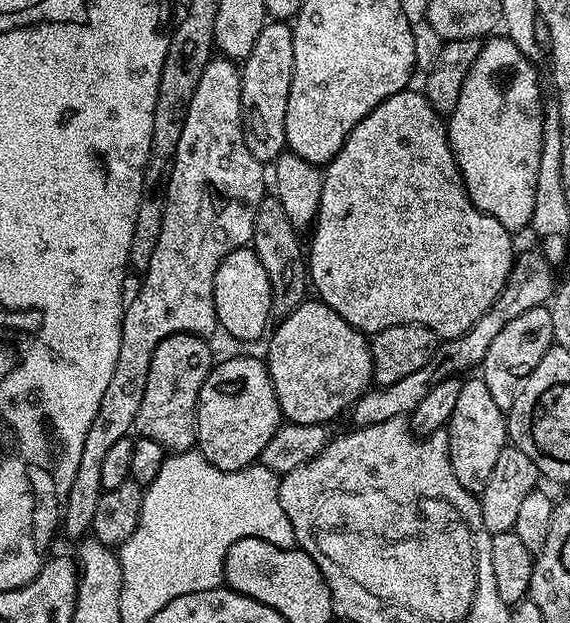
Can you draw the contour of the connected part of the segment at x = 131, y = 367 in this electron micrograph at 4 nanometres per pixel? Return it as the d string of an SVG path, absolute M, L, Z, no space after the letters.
M222 56L212 57L211 62L205 64L205 72L201 72L201 84L197 84L197 92L193 92L193 100L189 100L189 108L181 128L181 140L177 140L177 156L173 160L171 179L167 181L167 203L161 220L161 236L157 236L157 248L153 248L153 260L149 260L149 268L142 275L143 287L136 292L135 299L132 302L130 299L126 303L123 312L123 327L121 328L121 352L117 352L117 368L113 368L113 376L109 380L109 388L105 388L105 396L101 396L101 408L97 408L97 416L93 416L93 424L89 427L89 436L85 436L85 448L81 448L81 462L77 464L77 474L73 476L73 488L69 488L69 496L63 505L61 530L62 533L65 532L69 537L75 538L74 540L82 539L90 531L93 524L93 515L97 512L97 500L104 491L101 484L101 460L105 460L105 452L109 452L109 447L117 444L117 440L126 438L132 433L135 417L141 408L141 396L145 396L149 364L153 360L153 352L157 348L157 344L161 344L161 340L165 340L165 336L170 334L208 336L207 334L216 333L217 323L215 320L215 305L213 304L213 280L217 276L217 268L221 264L221 260L225 256L229 256L229 252L248 245L253 236L253 220L257 216L257 208L261 204L261 200L265 197L265 190L263 190L263 170L265 170L265 166L264 163L255 159L253 152L249 152L249 148L245 144L240 73L240 67L232 59Z

